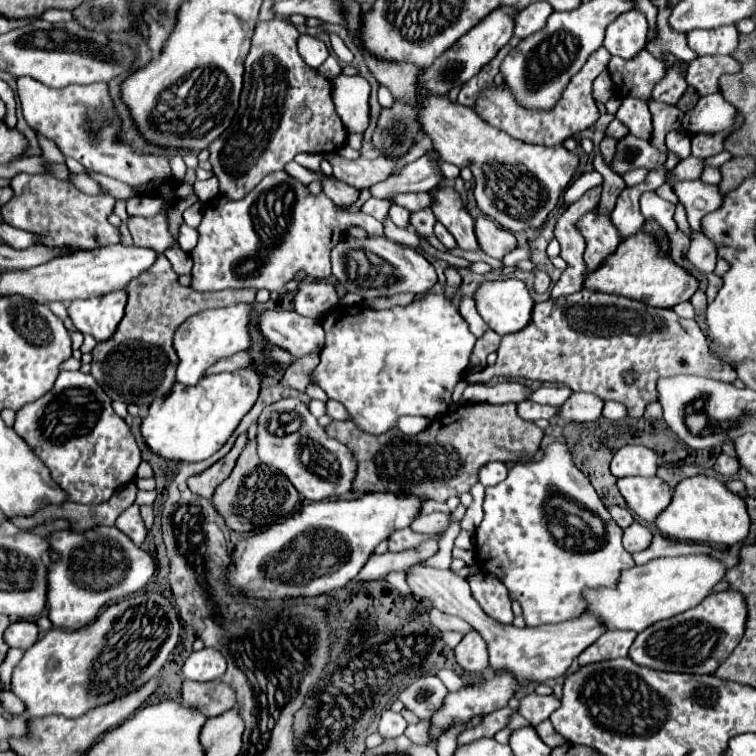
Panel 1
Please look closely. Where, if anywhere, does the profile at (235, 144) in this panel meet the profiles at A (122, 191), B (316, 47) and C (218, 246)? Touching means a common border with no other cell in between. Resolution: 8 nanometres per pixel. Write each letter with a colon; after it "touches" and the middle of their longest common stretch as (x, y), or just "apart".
A: apart
B: touches (300, 54)
C: touches (252, 188)

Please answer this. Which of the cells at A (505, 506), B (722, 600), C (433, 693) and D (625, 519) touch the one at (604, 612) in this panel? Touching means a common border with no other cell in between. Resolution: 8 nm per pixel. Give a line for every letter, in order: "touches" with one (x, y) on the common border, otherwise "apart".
A: touches (602, 586)
B: touches (675, 615)
C: apart
D: apart

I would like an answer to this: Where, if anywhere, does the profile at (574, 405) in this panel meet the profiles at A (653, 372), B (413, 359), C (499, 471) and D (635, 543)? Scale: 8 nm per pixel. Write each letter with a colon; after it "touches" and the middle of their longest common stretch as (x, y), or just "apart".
A: touches (590, 393)
B: apart
C: apart
D: apart

